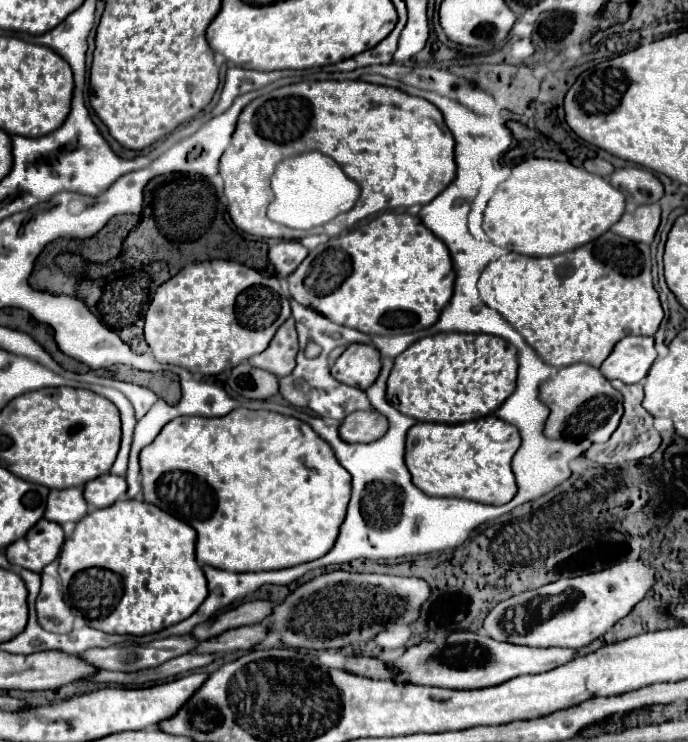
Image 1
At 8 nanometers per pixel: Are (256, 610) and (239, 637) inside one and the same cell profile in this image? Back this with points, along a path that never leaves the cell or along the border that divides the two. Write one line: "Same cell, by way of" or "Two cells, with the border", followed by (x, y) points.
Two cells, with the border (198, 642), (215, 638), (222, 634), (222, 632), (226, 632), (226, 630), (262, 623)

